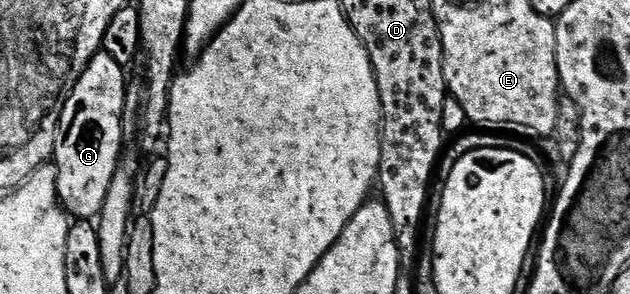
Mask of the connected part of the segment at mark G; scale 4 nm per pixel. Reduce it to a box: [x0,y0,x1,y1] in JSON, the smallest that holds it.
[53,52,129,219]

